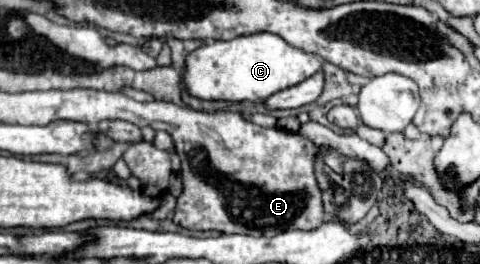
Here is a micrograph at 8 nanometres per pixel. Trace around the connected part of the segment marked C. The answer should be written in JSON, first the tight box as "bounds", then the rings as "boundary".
{"bounds":[183,33,323,103],"boundary":[[[255,33],[237,37],[231,41],[211,41],[191,51],[183,69],[183,89],[197,99],[211,101],[253,101],[261,103],[277,91],[289,89],[317,71],[321,71],[323,59],[313,53],[305,53],[287,45],[279,35]]]}

